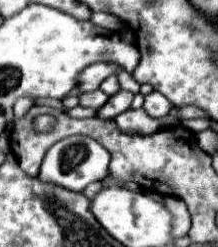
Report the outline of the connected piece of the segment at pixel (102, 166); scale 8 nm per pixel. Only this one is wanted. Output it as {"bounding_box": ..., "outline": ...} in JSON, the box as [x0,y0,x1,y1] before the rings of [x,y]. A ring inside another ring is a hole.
{"bounding_box":[39,136,111,192],"outline":[[[71,136],[71,138],[59,140],[47,150],[47,156],[43,158],[43,164],[39,170],[39,180],[43,180],[45,184],[55,184],[73,192],[81,192],[91,182],[103,180],[103,176],[109,174],[109,158],[111,158],[109,152],[93,138]]]}

